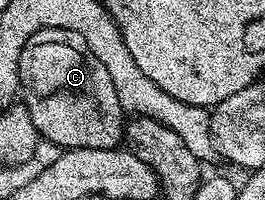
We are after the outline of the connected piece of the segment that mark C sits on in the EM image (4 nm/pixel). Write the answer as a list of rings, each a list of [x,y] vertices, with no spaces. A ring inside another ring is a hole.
[[[45,28],[32,34],[18,63],[18,82],[24,96],[26,92],[24,103],[32,118],[32,126],[36,126],[41,139],[52,142],[58,149],[116,148],[123,143],[124,113],[118,88],[112,82],[112,74],[108,74],[104,62],[100,62],[100,58],[88,50],[88,42],[80,38],[76,30]]]

